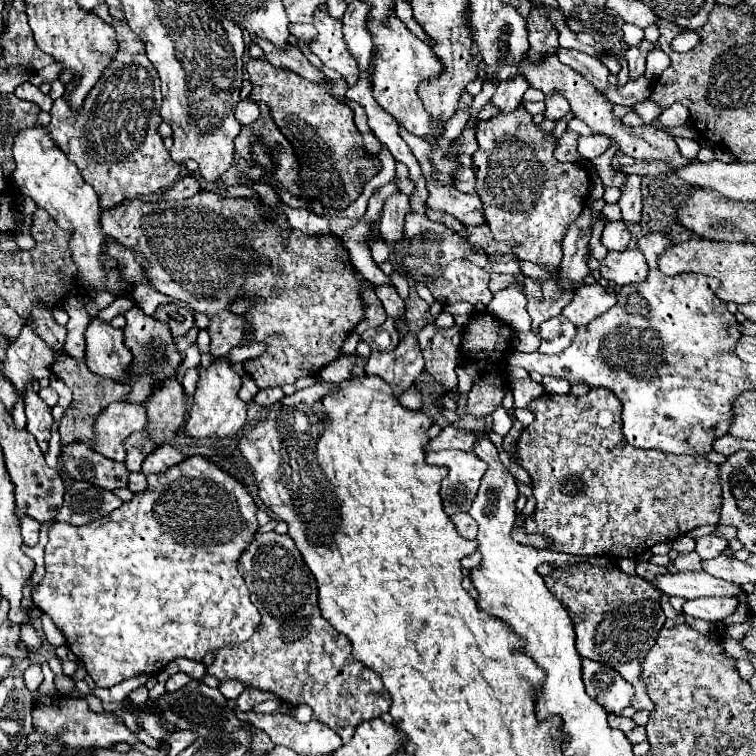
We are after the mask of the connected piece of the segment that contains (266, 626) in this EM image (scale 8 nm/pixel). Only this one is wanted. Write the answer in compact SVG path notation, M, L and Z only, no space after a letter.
M255 532L255 538L239 558L239 572L251 592L251 602L261 612L261 624L247 642L213 650L215 658L213 664L207 666L207 674L217 676L219 680L243 682L253 690L271 692L289 704L309 704L315 712L315 720L325 722L343 738L343 742L351 740L353 730L361 720L377 718L389 710L391 696L387 694L381 678L363 666L363 662L353 656L351 642L331 628L329 622L325 622L317 606L315 576L311 570L307 570L307 564L303 562L303 556L299 554L291 536L279 536L277 532Z

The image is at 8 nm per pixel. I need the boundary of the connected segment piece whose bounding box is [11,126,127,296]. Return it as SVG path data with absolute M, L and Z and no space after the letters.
M33 126L19 132L19 138L15 138L13 148L15 158L15 170L11 174L13 186L19 194L25 194L37 202L39 208L45 208L59 226L65 230L73 230L71 238L71 252L73 260L79 266L83 284L89 290L109 290L117 296L127 290L127 286L119 280L119 274L115 272L115 262L111 258L101 256L103 246L103 234L99 230L99 198L95 196L93 188L81 178L77 166L67 160L67 156L61 152L61 148L51 138L49 128L45 126Z

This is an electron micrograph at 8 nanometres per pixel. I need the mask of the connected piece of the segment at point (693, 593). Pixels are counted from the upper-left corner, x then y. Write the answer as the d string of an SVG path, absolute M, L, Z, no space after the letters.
M677 572L677 574L659 574L655 578L657 588L665 596L681 596L685 600L699 596L739 596L741 586L715 578L707 572Z

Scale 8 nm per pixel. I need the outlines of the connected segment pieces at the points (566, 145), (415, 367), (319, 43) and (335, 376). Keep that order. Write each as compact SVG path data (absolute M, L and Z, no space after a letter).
M567 132L559 138L557 148L555 148L555 158L559 162L581 162L581 156L577 152L577 132Z
M405 332L393 352L371 352L365 366L367 374L381 376L395 390L395 396L401 396L417 376L423 372L423 356L413 332Z
M323 4L313 14L313 26L317 28L317 36L309 44L311 52L319 56L323 66L339 72L347 80L347 86L355 86L359 80L359 64L351 58L343 42L341 18L331 18L331 14L327 14L327 4Z
M357 354L339 356L335 362L331 362L331 366L323 366L323 370L319 370L317 382L321 382L321 384L339 384L341 380L349 378L349 374L353 372L355 362L357 362Z

